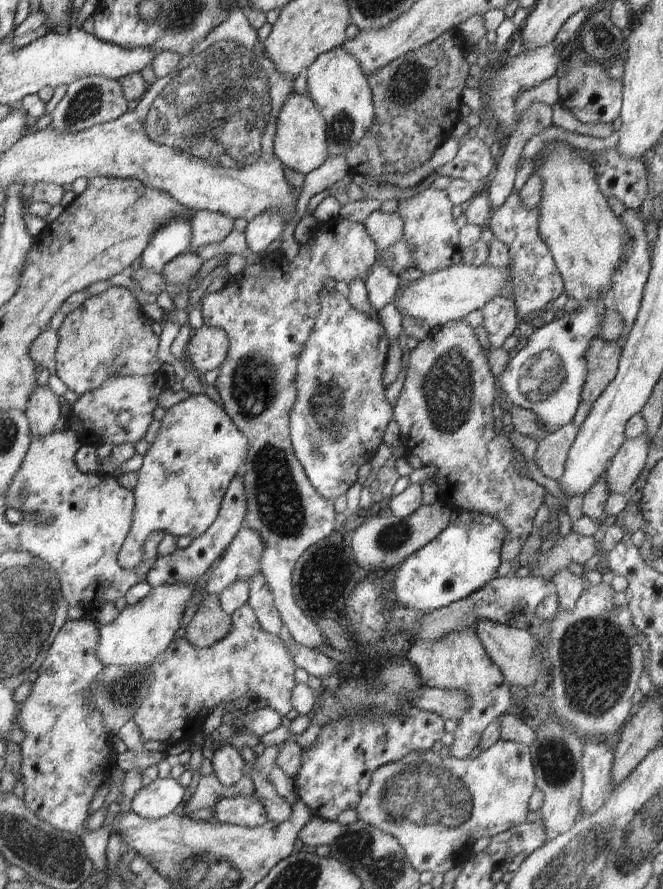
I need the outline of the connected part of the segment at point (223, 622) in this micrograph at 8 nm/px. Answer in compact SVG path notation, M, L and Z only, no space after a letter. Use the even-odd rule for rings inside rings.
M206 596L185 628L185 638L196 648L208 648L232 630L232 618L221 607L219 596Z

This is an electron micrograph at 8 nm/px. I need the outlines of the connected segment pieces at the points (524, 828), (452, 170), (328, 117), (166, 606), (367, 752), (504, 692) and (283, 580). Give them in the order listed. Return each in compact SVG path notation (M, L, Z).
M540 817L535 822L519 824L491 838L485 851L496 869L515 873L532 852L548 841L542 820Z
M477 137L464 138L459 143L455 158L438 167L438 175L452 179L462 179L476 185L494 172L497 160L492 159L490 147Z
M336 48L317 56L305 75L307 95L312 98L326 122L328 154L345 156L374 124L373 94L367 76L362 72L358 60L352 54L344 52L344 48Z
M194 583L164 584L153 587L144 600L124 607L120 616L112 624L99 627L100 640L96 648L98 660L105 667L151 665L156 656L164 652L168 645L176 639L176 631L194 589Z
M416 709L410 716L382 716L382 718L342 718L340 722L326 724L320 730L320 736L316 737L308 748L302 749L300 754L300 768L294 777L296 794L302 802L318 817L324 820L336 821L338 814L356 808L358 802L370 786L370 778L377 768L396 762L408 756L410 752L428 752L444 734L444 719L432 711Z
M472 627L448 632L446 636L440 636L436 640L414 643L407 652L407 658L412 664L416 664L425 687L454 688L462 690L468 696L470 710L466 710L464 716L457 720L458 726L452 733L454 741L452 746L449 746L449 751L450 755L457 759L470 756L480 742L484 727L504 715L512 704L506 678L490 660Z
M338 215L327 223L318 223L308 242L300 244L299 252L293 260L285 259L280 252L270 268L263 264L263 270L258 276L237 274L240 278L229 280L222 289L206 294L200 300L203 324L210 328L219 328L228 334L228 354L218 368L218 376L213 385L220 395L226 414L234 421L241 434L248 438L248 454L243 464L248 502L244 525L256 530L264 540L259 573L264 576L282 622L288 627L291 636L302 646L316 651L326 644L326 640L320 628L300 610L292 596L292 570L305 550L334 532L337 512L334 511L333 500L324 500L316 492L296 458L290 440L290 411L296 402L299 356L302 354L303 344L312 334L316 316L320 312L320 290L329 278L348 284L356 278L366 278L375 262L376 249L377 244L362 223L352 222Z

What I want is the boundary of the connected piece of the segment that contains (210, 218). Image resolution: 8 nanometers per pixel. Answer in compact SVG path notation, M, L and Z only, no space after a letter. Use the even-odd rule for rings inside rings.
M195 212L191 218L192 240L189 250L195 251L202 246L222 242L234 230L234 221L230 216L218 212Z

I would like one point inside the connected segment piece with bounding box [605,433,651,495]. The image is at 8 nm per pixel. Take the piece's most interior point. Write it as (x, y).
(627, 465)

